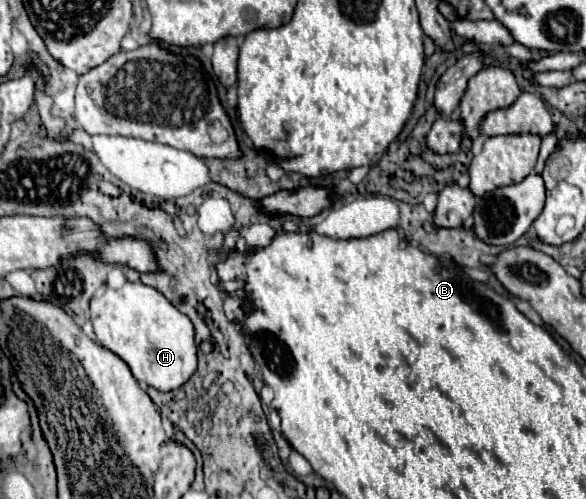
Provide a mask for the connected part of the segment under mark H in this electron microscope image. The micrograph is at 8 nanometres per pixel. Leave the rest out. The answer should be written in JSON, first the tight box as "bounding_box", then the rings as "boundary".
{"bounding_box":[90,283,198,391],"boundary":[[[126,283],[120,289],[104,289],[102,295],[92,297],[90,301],[90,319],[98,343],[116,353],[140,383],[146,383],[158,391],[174,391],[194,375],[198,353],[194,343],[194,325],[154,287],[148,287],[144,283]]]}

